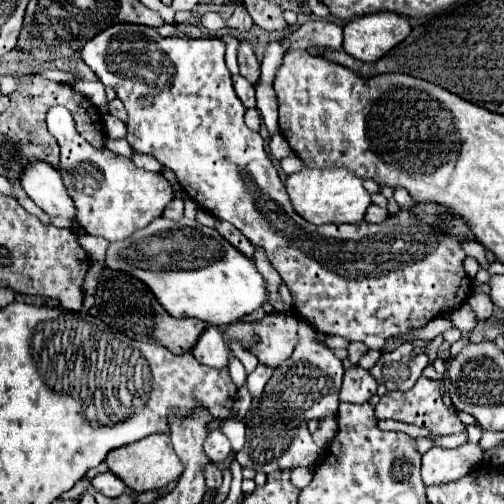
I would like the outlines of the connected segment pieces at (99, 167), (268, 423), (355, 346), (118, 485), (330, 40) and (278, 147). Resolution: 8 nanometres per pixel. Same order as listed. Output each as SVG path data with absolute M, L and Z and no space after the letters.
M51 107L47 127L61 147L59 173L75 201L77 221L85 233L105 237L107 241L121 241L163 215L163 209L173 199L173 191L161 173L139 169L129 157L115 155L109 149L91 147L73 127L73 115L69 115L67 107Z
M299 319L297 347L293 355L273 371L273 377L265 385L261 397L253 399L251 409L245 417L247 443L235 455L241 467L251 467L261 473L293 467L315 467L323 455L307 429L309 419L323 419L337 413L339 389L343 381L343 365L333 351L315 341L315 329Z
M353 341L353 343L349 343L347 351L349 351L349 359L351 359L353 363L359 363L359 357L361 357L365 351L369 351L369 347L367 347L365 343L361 343L361 341Z
M111 471L95 475L95 477L91 479L91 485L95 487L95 491L99 491L99 493L103 493L103 495L107 495L107 497L119 497L119 495L125 491L125 487L127 487L127 485L125 485L117 475L113 475Z
M309 19L305 21L297 31L285 35L281 43L287 49L313 49L313 47L329 47L329 49L341 49L343 43L343 27L327 21L327 19Z
M277 133L277 135L271 137L271 141L269 141L269 151L271 151L271 155L273 155L275 159L283 159L283 157L287 157L287 155L293 153L291 147L289 147L289 143L281 137L281 133Z

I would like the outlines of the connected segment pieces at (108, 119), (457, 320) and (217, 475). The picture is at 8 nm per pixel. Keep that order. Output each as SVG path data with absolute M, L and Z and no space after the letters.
M103 115L103 125L105 125L105 133L107 133L107 137L111 137L111 139L121 139L121 137L125 137L125 123L123 121L119 121L117 117L113 117L113 115Z
M467 303L457 307L457 311L449 313L449 319L451 319L451 325L461 333L469 333L475 327L475 315Z
M209 463L205 467L205 481L207 481L207 487L209 489L219 489L221 487L223 477L221 477L221 469L215 463Z

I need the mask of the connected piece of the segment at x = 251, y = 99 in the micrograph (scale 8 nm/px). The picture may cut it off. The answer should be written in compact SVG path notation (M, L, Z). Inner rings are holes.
M233 75L233 87L235 87L235 93L237 97L241 99L241 103L249 109L249 107L255 107L255 89L253 85L241 77L241 75Z

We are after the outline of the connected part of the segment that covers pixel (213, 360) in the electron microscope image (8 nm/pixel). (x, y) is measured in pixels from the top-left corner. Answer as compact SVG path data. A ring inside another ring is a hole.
M209 325L205 329L205 333L201 335L201 341L197 341L197 345L191 351L195 355L195 359L203 365L209 365L213 369L227 369L229 367L229 355L231 349L227 345L227 341L223 339L221 331L213 325Z

